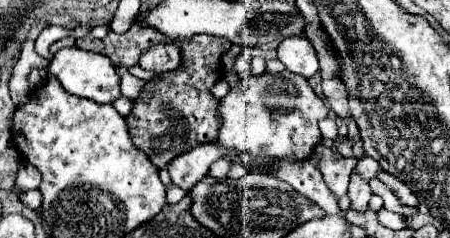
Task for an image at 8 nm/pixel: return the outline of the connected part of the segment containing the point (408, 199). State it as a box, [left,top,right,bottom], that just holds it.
[378,173,418,207]

